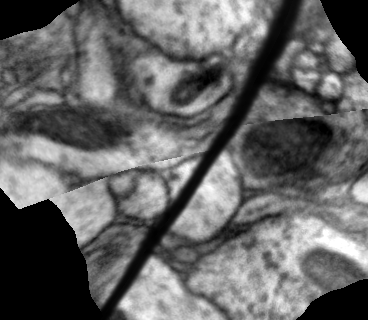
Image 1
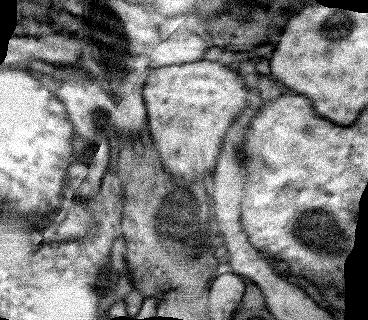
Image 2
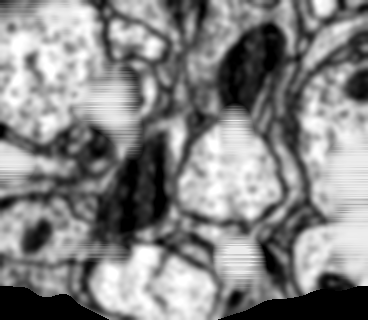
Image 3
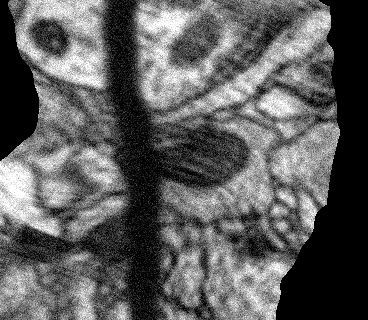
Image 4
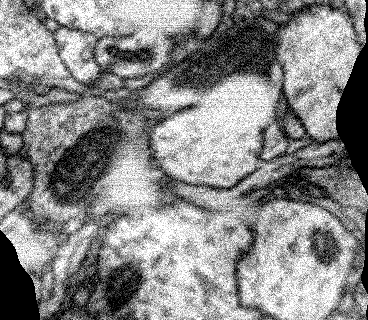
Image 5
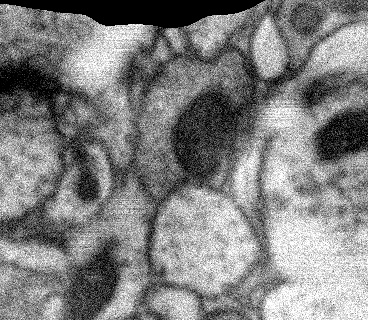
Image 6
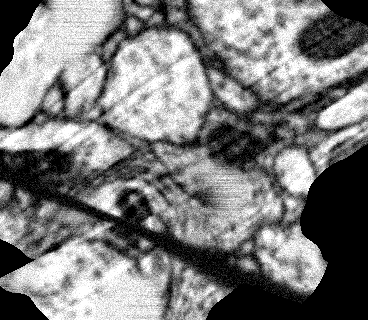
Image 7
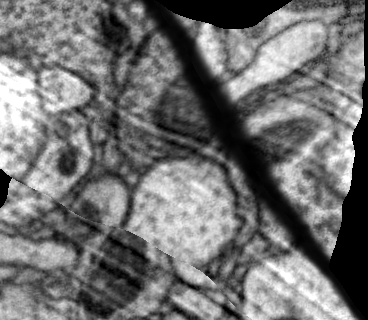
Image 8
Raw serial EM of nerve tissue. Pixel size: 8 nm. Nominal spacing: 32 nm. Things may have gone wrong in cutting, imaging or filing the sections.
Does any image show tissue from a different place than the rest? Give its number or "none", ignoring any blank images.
none

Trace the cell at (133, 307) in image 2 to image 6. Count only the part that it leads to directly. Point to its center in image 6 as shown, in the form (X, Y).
(162, 55)

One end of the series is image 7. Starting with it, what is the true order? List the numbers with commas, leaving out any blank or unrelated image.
7, 1, 6, 2, 8, 4, 3, 5

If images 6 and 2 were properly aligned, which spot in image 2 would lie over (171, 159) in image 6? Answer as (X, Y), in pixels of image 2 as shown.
(157, 198)

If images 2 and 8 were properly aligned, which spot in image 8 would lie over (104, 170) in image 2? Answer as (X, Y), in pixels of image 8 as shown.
(89, 145)

